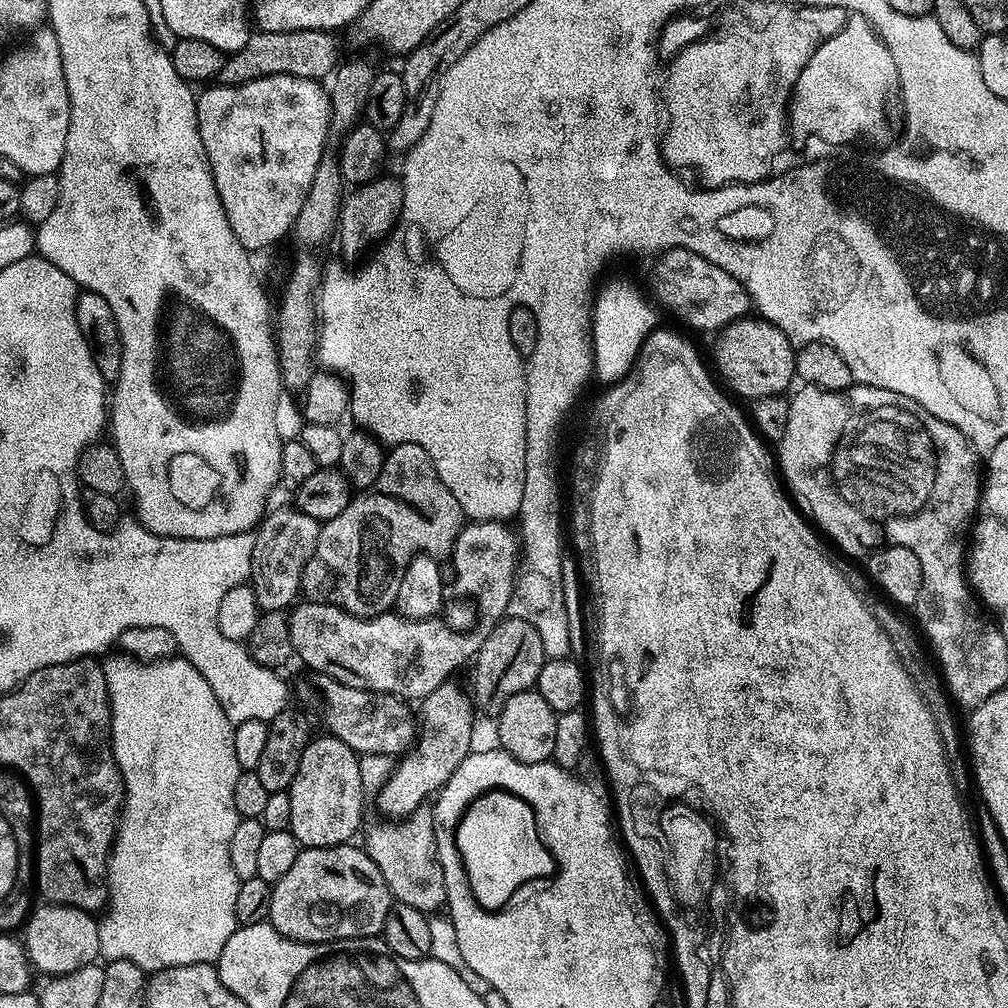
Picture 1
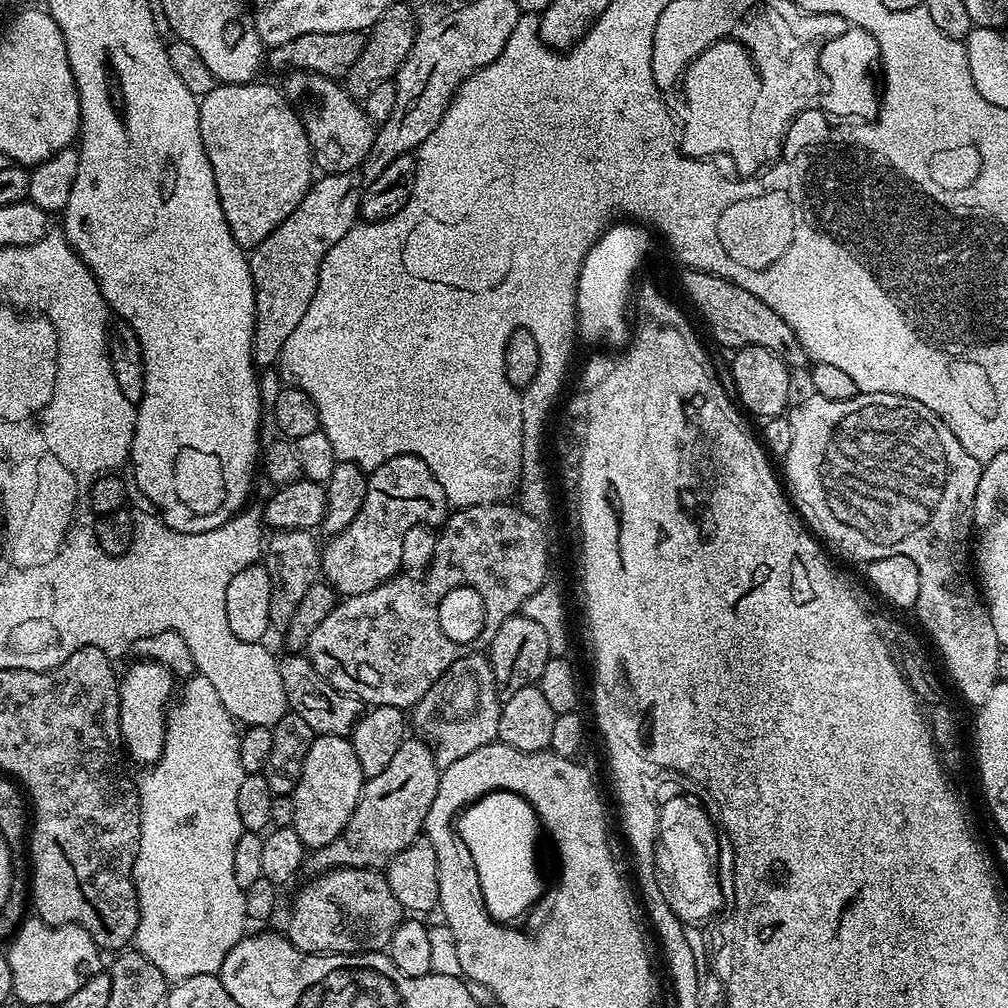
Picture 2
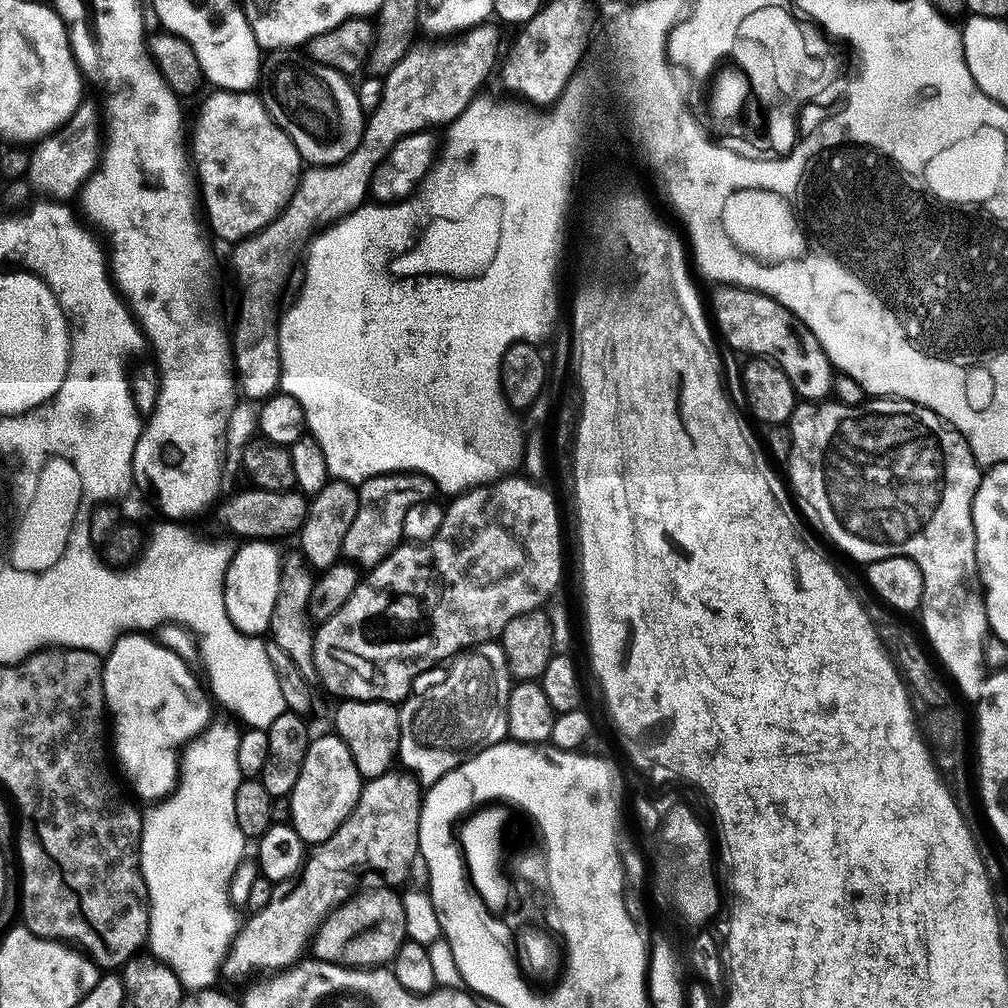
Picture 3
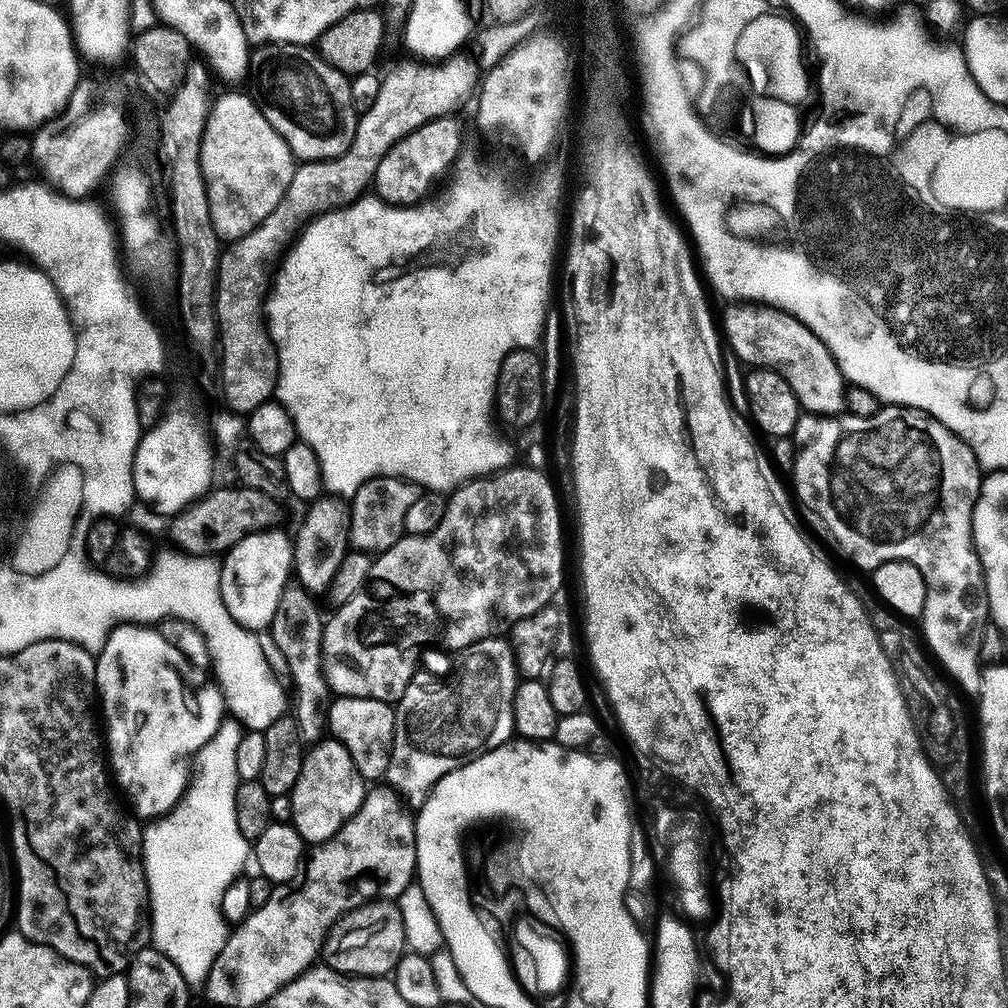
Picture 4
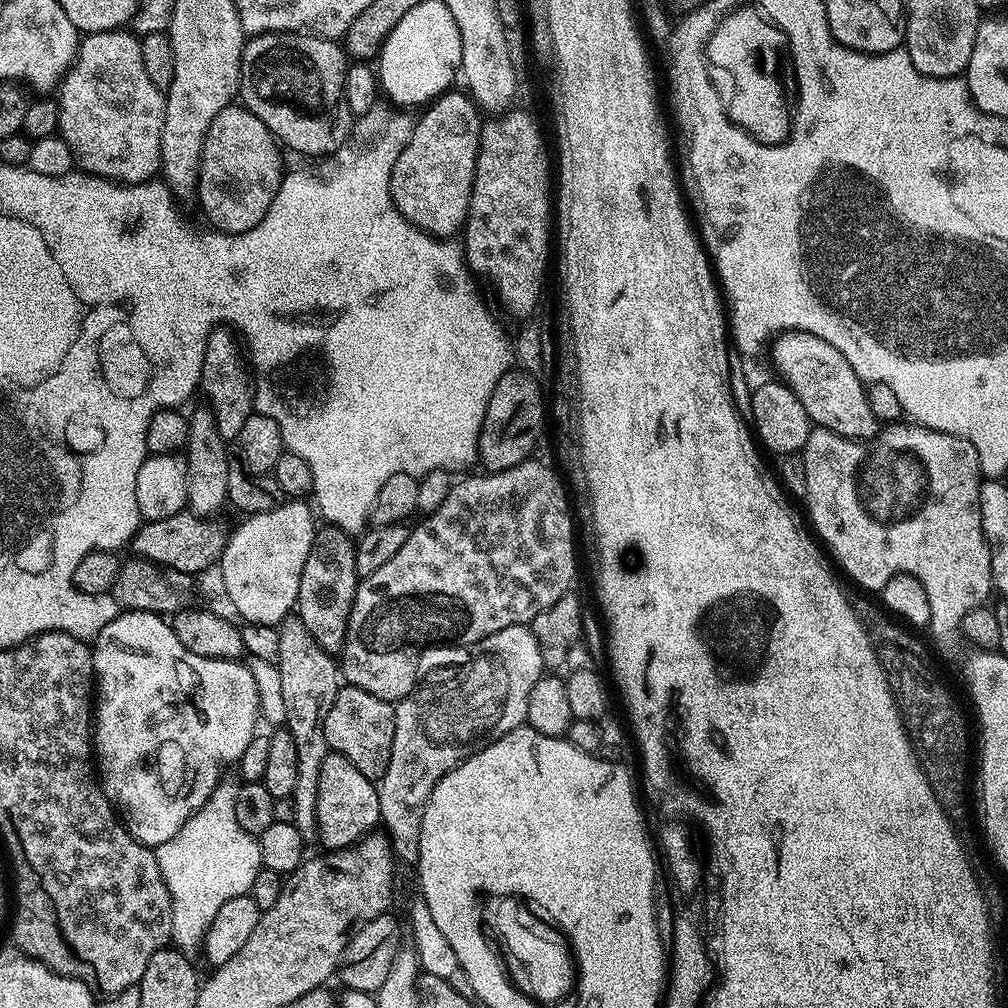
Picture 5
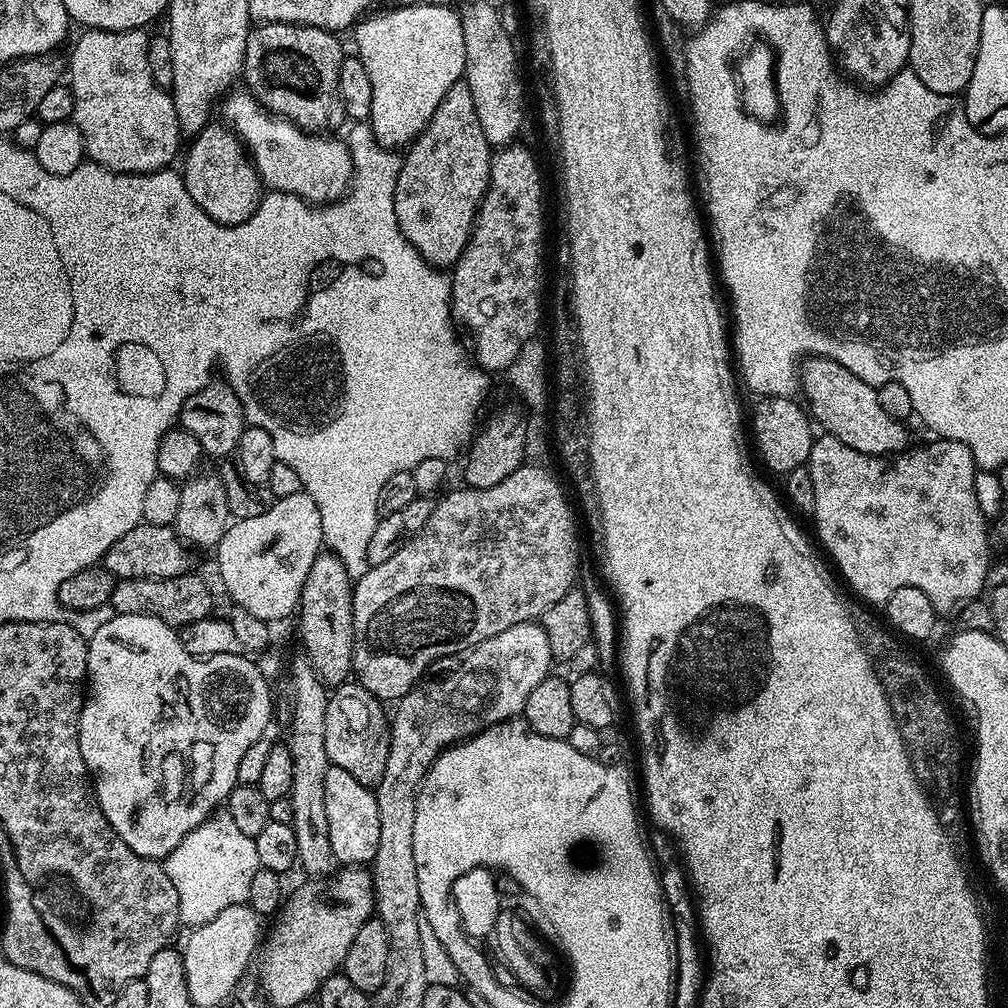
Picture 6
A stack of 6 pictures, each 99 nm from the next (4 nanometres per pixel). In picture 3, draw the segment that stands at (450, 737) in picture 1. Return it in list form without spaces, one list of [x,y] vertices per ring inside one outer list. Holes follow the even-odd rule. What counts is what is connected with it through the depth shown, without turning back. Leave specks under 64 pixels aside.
[[[389,770],[385,776],[379,776],[367,781],[360,789],[360,797],[354,810],[334,830],[326,842],[315,845],[310,855],[305,859],[304,867],[297,875],[277,880],[272,885],[270,902],[262,906],[262,910],[251,913],[248,921],[239,925],[236,937],[232,940],[232,948],[224,959],[222,969],[223,979],[238,980],[246,972],[254,968],[272,968],[268,970],[283,970],[297,963],[305,955],[316,927],[332,912],[332,909],[348,900],[361,887],[363,876],[377,876],[379,883],[384,886],[400,886],[408,876],[412,863],[417,863],[420,850],[420,806],[422,803],[422,785],[415,776],[407,771]]]

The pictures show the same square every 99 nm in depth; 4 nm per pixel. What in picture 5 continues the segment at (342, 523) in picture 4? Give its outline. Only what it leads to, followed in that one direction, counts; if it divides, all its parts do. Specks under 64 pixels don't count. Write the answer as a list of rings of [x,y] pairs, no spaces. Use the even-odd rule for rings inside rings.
[[[321,527],[310,546],[310,554],[302,570],[302,582],[298,586],[298,615],[306,630],[314,634],[314,642],[318,642],[322,650],[336,654],[344,647],[357,583],[356,544],[353,537],[340,528]]]

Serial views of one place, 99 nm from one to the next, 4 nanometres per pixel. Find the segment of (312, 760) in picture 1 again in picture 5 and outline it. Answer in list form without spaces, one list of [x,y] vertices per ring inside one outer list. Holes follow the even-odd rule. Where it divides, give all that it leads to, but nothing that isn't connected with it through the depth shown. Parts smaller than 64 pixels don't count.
[[[329,751],[318,774],[318,800],[316,802],[316,831],[328,850],[348,848],[361,837],[367,836],[380,824],[378,788],[373,781],[350,766],[342,754]]]

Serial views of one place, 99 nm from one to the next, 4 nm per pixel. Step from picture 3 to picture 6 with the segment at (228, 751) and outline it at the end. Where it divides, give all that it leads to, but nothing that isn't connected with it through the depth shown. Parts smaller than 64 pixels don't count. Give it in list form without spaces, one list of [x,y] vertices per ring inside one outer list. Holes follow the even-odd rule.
[[[226,810],[209,816],[194,830],[190,830],[190,834],[186,834],[186,838],[182,838],[182,842],[178,842],[176,849],[163,861],[163,865],[170,882],[174,882],[174,890],[178,890],[180,919],[188,926],[210,922],[210,918],[226,910],[226,906],[245,903],[250,894],[250,881],[261,868],[255,839],[242,834],[242,830],[234,826],[234,818],[230,818]]]

